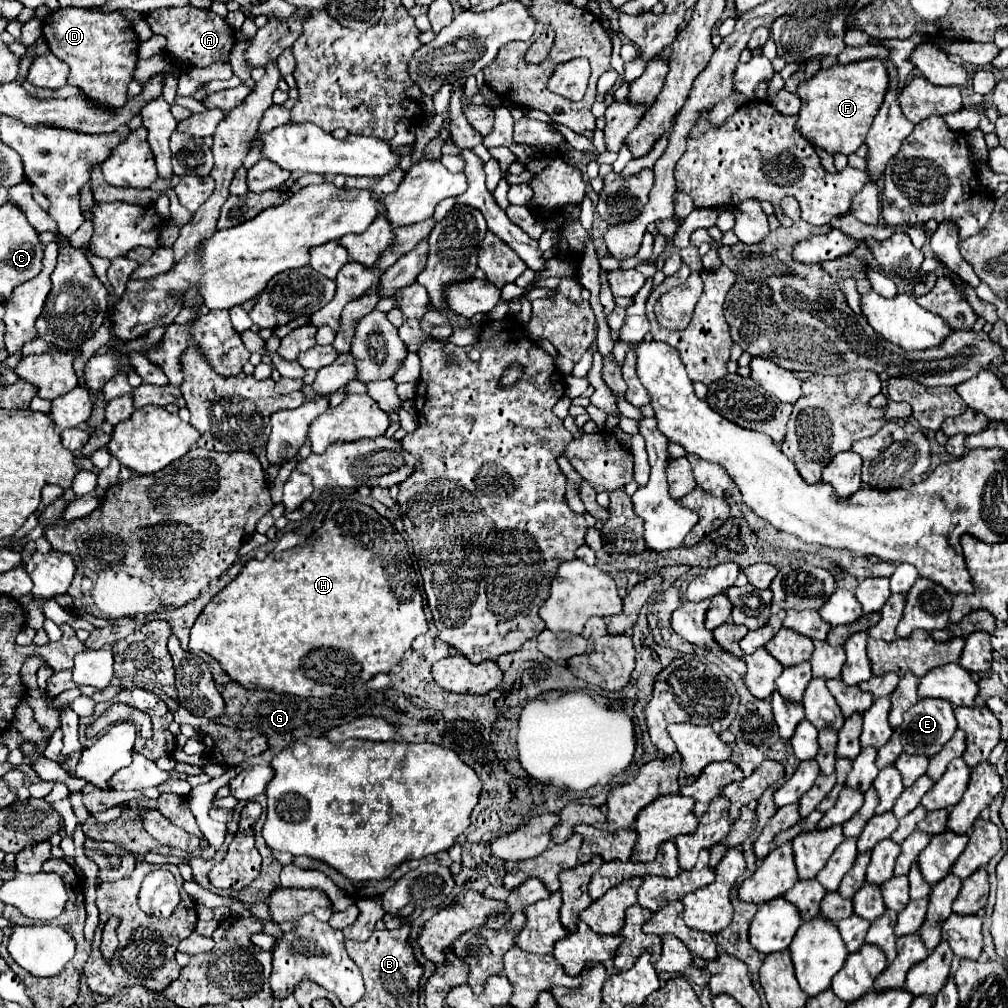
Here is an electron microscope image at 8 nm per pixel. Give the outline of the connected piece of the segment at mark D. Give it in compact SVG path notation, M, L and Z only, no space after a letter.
M76 7L54 11L44 19L44 39L50 51L70 65L68 85L78 87L94 105L106 109L124 107L128 83L138 61L138 37L120 11L94 13Z

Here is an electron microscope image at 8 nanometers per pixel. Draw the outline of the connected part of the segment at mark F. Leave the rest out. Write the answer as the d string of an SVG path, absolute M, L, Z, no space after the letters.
M864 59L854 63L838 63L830 69L820 69L814 77L798 85L802 107L798 113L798 131L812 143L824 147L830 155L842 151L844 155L854 153L862 143L884 95L888 91L888 69L884 61Z

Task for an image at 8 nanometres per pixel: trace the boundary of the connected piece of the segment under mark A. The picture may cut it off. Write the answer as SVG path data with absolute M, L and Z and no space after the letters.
M192 5L166 7L150 11L144 19L150 25L152 33L164 35L168 39L166 55L170 59L180 63L190 63L194 67L208 67L216 61L228 61L228 55L236 43L234 29L210 9L196 9Z

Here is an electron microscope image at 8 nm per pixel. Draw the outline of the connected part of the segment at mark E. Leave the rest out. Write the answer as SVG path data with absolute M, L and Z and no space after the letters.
M920 699L908 713L904 713L900 731L906 755L924 755L930 759L956 731L954 707L942 699Z

